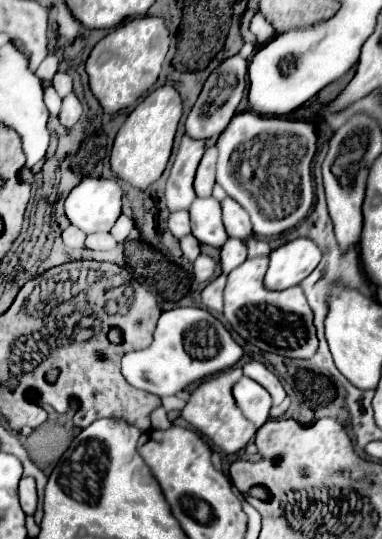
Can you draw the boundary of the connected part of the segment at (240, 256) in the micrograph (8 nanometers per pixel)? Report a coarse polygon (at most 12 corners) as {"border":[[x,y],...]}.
{"border":[[228,239],[222,245],[222,273],[246,261],[246,243]]}

